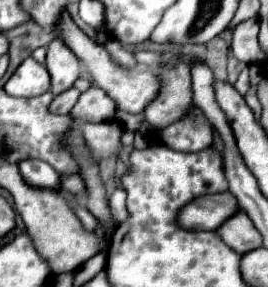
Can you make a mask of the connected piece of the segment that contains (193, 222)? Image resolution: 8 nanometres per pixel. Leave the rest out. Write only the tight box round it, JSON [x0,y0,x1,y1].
[177,191,241,231]

